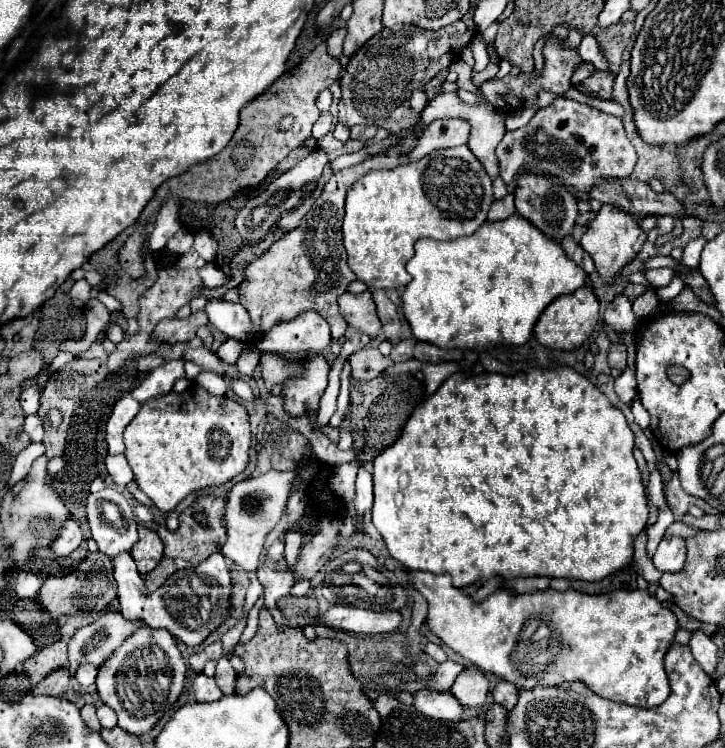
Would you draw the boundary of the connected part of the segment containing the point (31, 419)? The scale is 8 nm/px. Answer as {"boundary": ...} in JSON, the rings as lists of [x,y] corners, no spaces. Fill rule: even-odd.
{"boundary":[[[28,415],[26,421],[24,421],[24,431],[28,433],[30,441],[42,441],[42,435],[44,435],[42,419],[36,417],[36,415]]]}

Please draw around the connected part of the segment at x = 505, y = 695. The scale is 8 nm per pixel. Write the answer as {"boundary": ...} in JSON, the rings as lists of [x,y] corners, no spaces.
{"boundary":[[[498,681],[498,685],[496,685],[494,691],[492,691],[492,697],[494,697],[494,701],[500,703],[502,707],[512,709],[514,703],[516,703],[516,699],[518,699],[518,689],[516,689],[516,685],[512,685],[512,683],[508,683],[508,681]]]}

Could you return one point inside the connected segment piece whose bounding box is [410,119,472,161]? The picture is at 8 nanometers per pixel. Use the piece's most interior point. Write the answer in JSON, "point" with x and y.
{"point":[443,133]}

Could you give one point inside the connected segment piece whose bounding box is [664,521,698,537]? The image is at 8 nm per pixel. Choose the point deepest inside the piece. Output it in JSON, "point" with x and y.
{"point":[676,528]}

